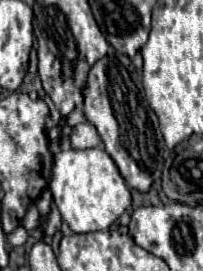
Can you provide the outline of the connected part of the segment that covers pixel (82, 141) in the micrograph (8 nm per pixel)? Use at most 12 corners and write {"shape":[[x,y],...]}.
{"shape":[[94,125],[72,127],[70,145],[74,149],[100,147]]}

